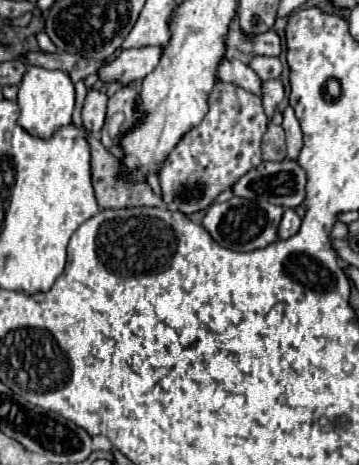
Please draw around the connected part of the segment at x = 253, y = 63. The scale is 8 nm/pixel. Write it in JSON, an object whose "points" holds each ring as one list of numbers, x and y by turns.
{"points":[[253,55,249,61,249,67,265,81,265,79,277,79,283,71,279,57,263,57,263,55]]}

